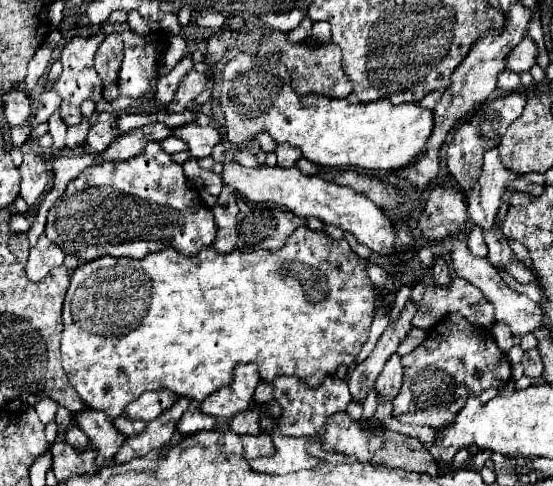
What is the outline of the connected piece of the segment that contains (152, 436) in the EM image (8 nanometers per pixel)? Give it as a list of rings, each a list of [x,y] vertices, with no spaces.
[[[181,396],[169,410],[165,410],[159,418],[151,420],[151,426],[147,426],[147,430],[143,434],[137,436],[129,436],[125,440],[125,444],[121,446],[119,454],[127,454],[127,456],[145,456],[139,454],[137,450],[159,450],[159,446],[165,446],[175,432],[175,418],[179,418],[179,414],[191,404],[191,398]]]

